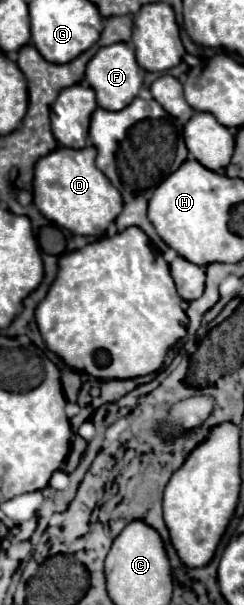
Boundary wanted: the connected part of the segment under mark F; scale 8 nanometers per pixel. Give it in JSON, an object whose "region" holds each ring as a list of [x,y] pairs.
{"region":[[[114,43],[114,45],[102,47],[90,59],[90,63],[86,67],[86,81],[96,91],[98,107],[108,109],[108,111],[124,109],[138,95],[138,91],[142,87],[142,77],[144,77],[144,71],[136,63],[134,49],[128,43]]]}

